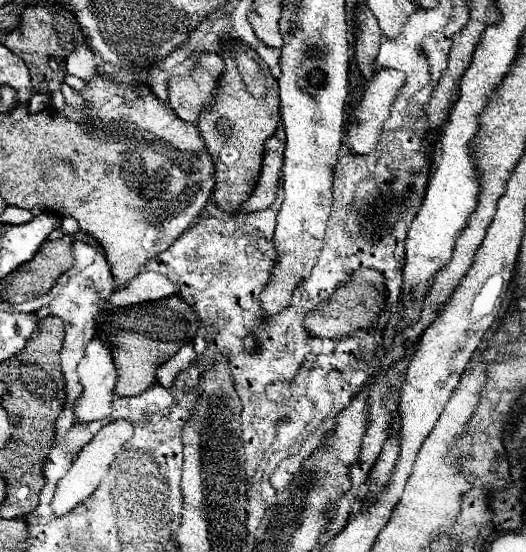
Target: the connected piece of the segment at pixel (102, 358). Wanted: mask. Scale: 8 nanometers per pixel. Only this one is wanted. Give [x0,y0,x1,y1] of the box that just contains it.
[74,335,118,423]

